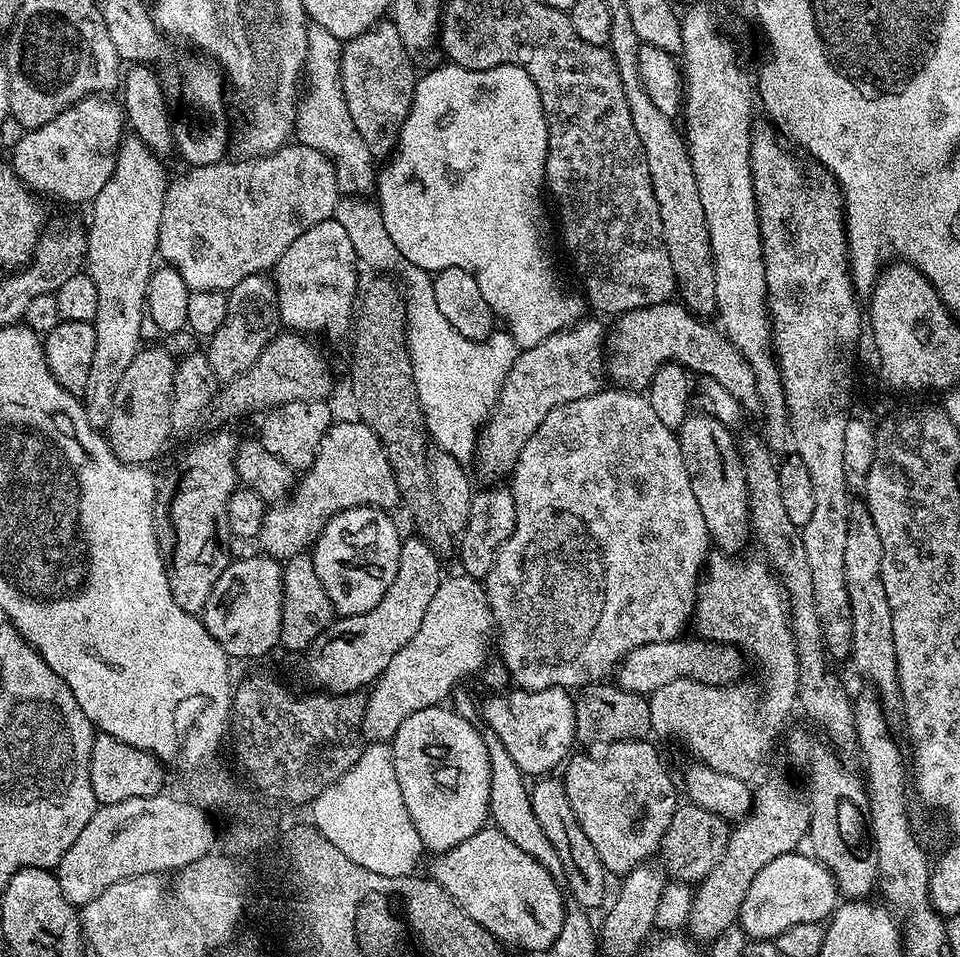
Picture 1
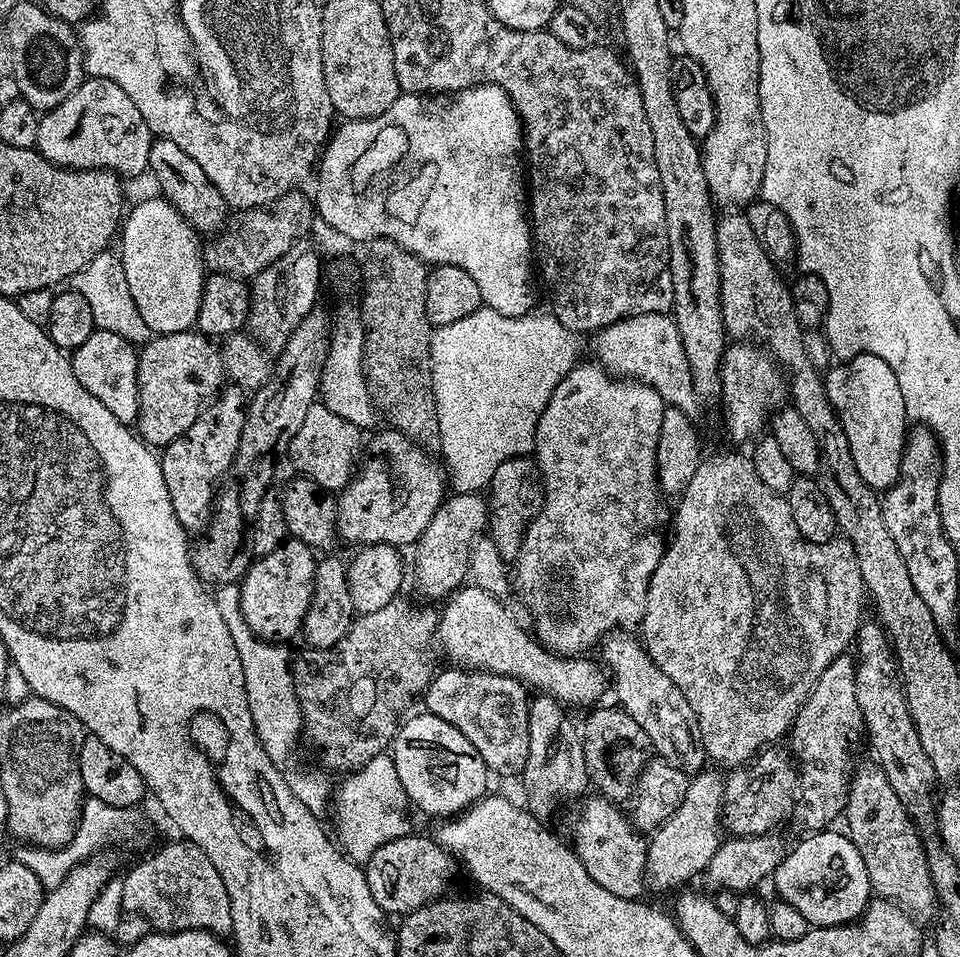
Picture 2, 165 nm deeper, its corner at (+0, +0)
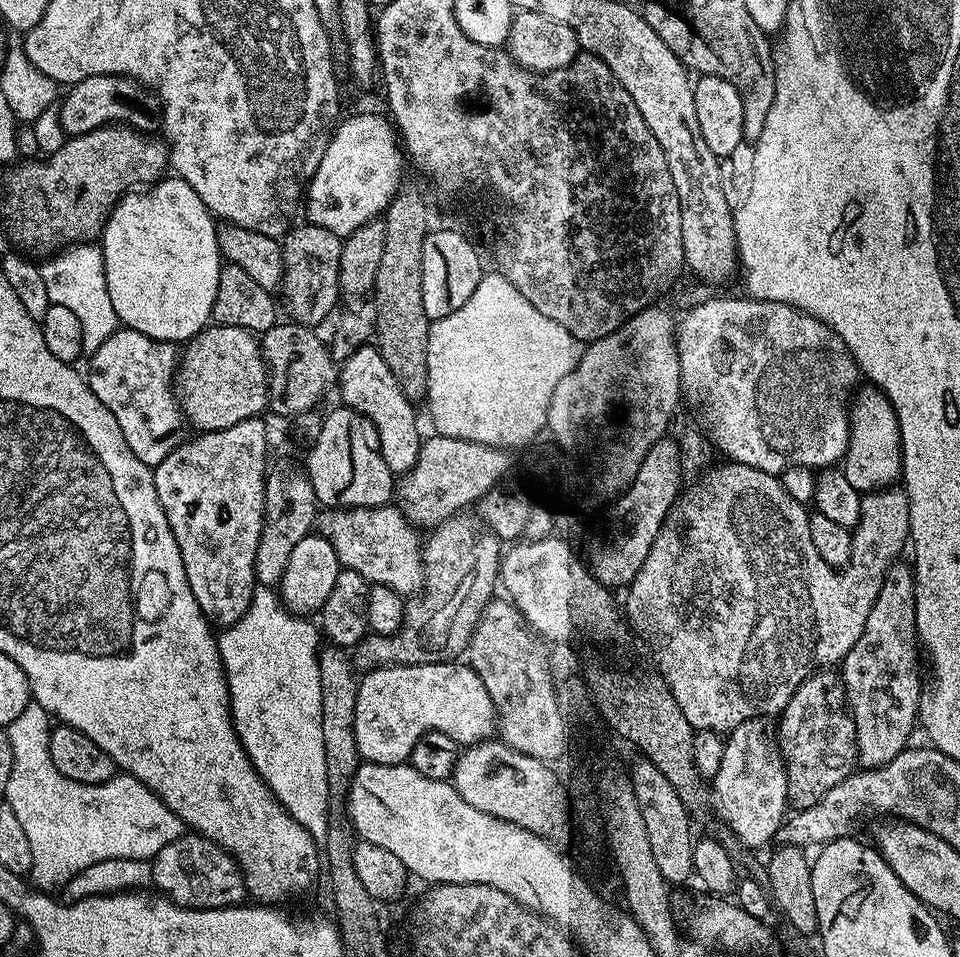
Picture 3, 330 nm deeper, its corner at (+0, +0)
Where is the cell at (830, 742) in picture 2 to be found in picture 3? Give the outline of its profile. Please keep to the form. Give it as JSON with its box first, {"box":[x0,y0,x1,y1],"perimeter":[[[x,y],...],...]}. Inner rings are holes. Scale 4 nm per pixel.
{"box":[842,562,922,768],"perimeter":[[[897,562],[890,565],[884,573],[882,590],[878,590],[878,598],[874,598],[874,606],[862,630],[862,638],[854,642],[842,661],[844,690],[856,723],[856,755],[864,768],[881,768],[888,764],[899,752],[909,747],[911,740],[908,739],[915,728],[917,731],[922,691],[920,692],[920,656],[916,653],[916,648],[918,649],[916,577],[911,563]]]}

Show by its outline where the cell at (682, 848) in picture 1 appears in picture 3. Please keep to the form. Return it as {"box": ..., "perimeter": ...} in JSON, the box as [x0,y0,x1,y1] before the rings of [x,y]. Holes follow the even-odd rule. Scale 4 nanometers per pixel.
{"box":[778,670,857,809],"perimeter":[[[817,670],[800,683],[779,717],[778,739],[784,754],[788,798],[797,809],[814,806],[831,787],[857,771],[856,723],[839,671]]]}

